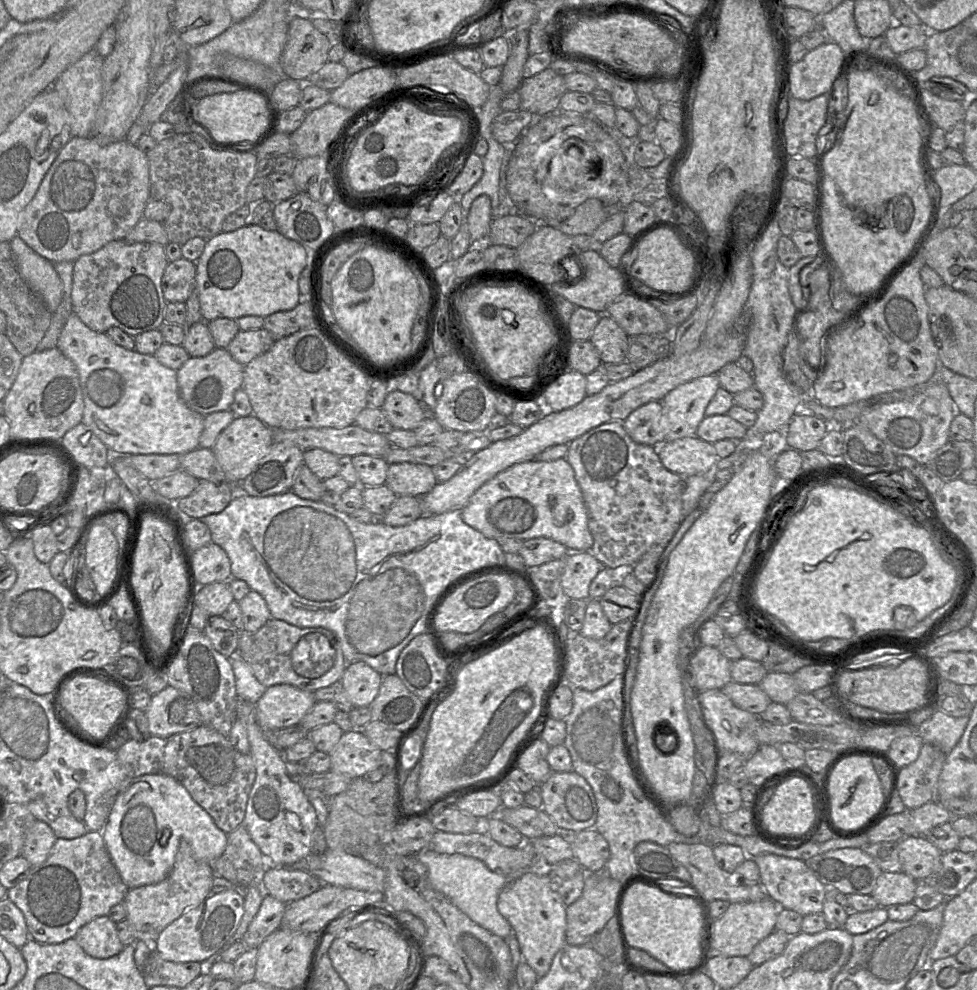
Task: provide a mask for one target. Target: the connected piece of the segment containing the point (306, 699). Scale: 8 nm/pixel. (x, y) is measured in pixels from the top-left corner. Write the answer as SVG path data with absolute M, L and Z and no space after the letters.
M276 684L267 687L255 703L255 717L264 731L290 727L299 724L315 702L311 691L290 684Z

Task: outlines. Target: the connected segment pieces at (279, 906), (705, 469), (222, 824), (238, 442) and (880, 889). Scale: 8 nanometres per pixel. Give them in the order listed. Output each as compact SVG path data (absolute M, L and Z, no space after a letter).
M271 895L263 898L257 915L242 937L248 949L258 948L271 933L281 927L285 909L286 904Z
M697 436L665 441L658 455L666 469L682 477L712 473L719 460L714 445Z
M201 725L168 737L151 735L144 741L129 739L116 754L128 779L145 774L165 774L176 779L226 834L242 824L256 777L254 761L250 753L237 751L227 736L212 727Z
M255 415L235 417L235 419L219 434L215 444L210 448L227 481L240 484L256 467L258 462L269 453L274 444L272 428L264 424Z
M882 872L871 896L878 902L879 907L886 909L893 905L912 903L916 882L904 872Z

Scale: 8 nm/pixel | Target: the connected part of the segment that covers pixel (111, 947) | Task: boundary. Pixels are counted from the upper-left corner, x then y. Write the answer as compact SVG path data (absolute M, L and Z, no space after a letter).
M101 916L81 927L73 938L89 956L107 959L125 947L118 937L116 924L108 916Z

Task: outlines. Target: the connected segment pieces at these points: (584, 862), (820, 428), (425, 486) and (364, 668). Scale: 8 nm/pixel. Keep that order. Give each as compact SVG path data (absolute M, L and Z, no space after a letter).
M586 829L566 837L571 843L574 859L587 873L605 870L610 856L606 839L595 829Z
M796 413L789 422L787 443L800 452L818 449L830 428L829 424L816 417Z
M401 462L388 466L385 485L397 496L422 497L436 484L432 467L426 464Z
M363 661L347 664L340 684L354 707L369 706L376 698L383 676Z

